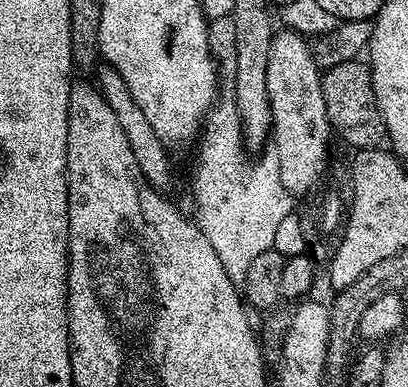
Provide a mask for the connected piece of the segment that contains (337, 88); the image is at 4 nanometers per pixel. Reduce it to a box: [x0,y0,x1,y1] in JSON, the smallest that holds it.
[320,58,385,149]

